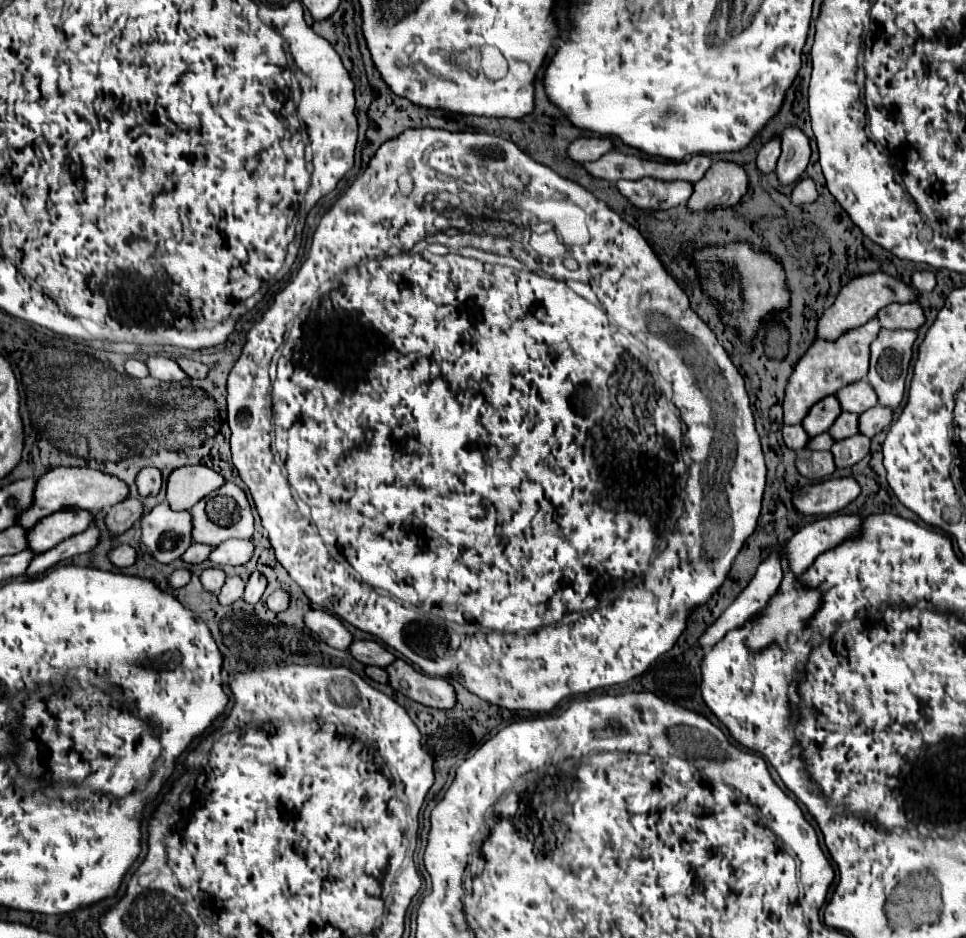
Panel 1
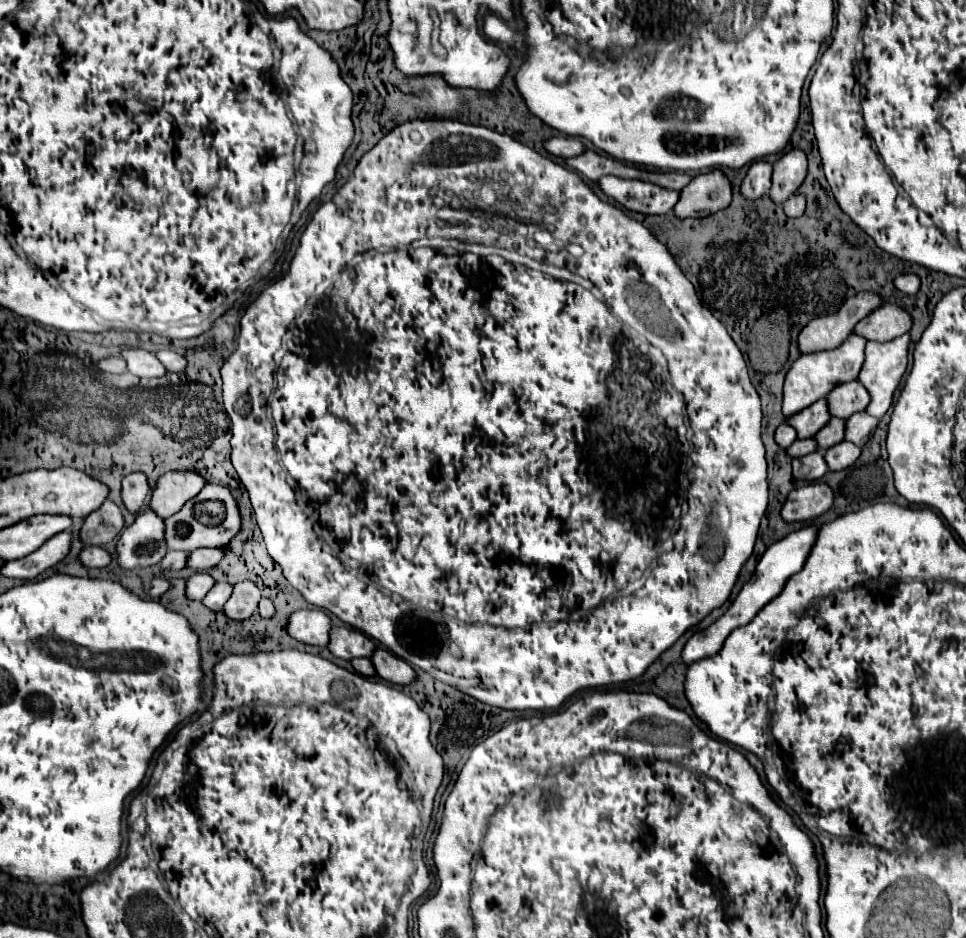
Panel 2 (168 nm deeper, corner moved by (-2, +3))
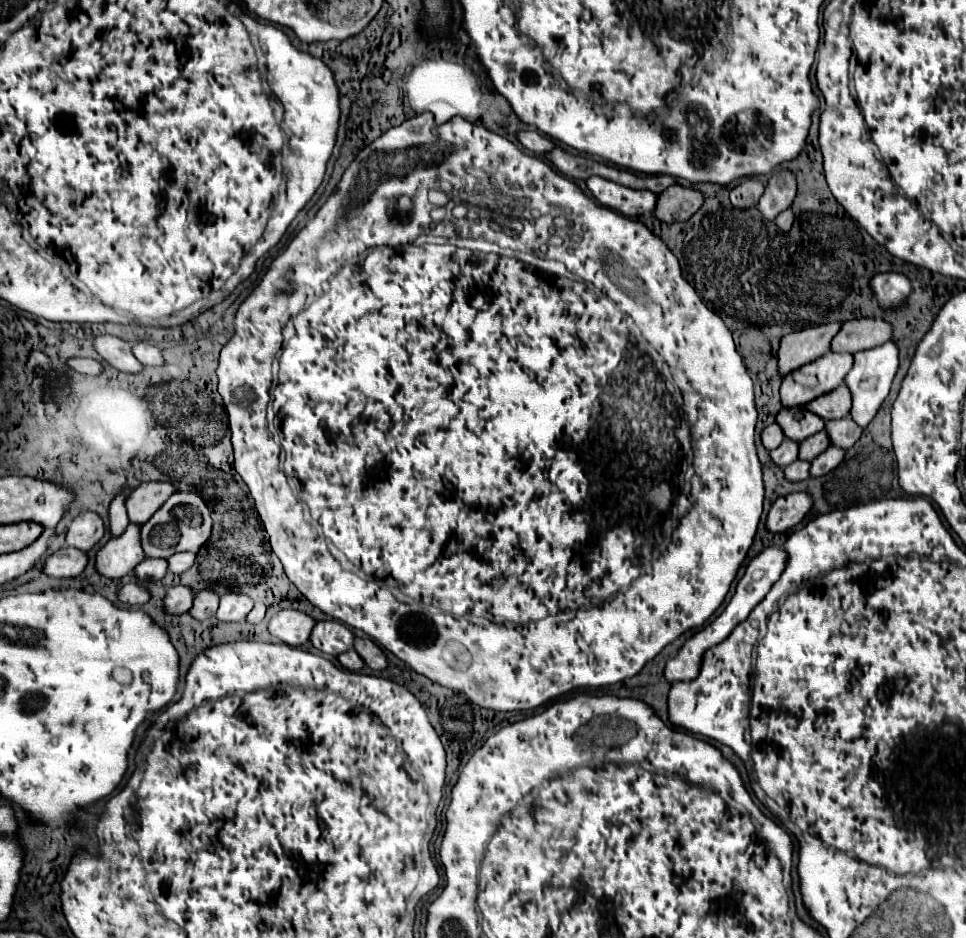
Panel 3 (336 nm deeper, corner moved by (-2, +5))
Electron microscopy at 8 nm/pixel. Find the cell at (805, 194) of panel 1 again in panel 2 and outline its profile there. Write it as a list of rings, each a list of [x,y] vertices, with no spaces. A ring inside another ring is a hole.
[[[794,194],[792,198],[788,198],[788,200],[784,202],[784,212],[786,212],[788,216],[792,216],[792,218],[802,216],[804,210],[806,210],[806,196],[804,196],[804,194]]]

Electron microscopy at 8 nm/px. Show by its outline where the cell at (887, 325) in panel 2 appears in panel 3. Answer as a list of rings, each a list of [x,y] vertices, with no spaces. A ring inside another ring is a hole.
[[[856,318],[844,322],[840,332],[834,336],[830,350],[832,352],[850,352],[876,348],[892,338],[892,328],[880,318]]]

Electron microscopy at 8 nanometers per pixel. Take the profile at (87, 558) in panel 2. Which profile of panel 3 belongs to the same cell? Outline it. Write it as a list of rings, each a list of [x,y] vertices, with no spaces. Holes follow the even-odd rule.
[[[64,546],[44,560],[42,572],[52,578],[74,578],[82,574],[86,564],[88,564],[88,558],[82,550]]]

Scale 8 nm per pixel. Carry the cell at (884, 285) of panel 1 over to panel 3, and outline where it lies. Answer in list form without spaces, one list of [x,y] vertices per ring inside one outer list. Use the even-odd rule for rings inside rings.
[[[842,322],[822,324],[816,328],[806,328],[800,332],[792,332],[780,340],[778,348],[778,372],[784,378],[788,372],[814,362],[816,358],[830,352],[830,342],[840,330]]]

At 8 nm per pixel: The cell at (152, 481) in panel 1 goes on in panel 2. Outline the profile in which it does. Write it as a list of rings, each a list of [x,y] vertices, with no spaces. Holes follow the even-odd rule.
[[[134,472],[134,474],[128,474],[122,482],[122,500],[124,500],[124,506],[126,510],[130,512],[138,512],[146,498],[150,494],[150,486],[148,486],[148,476],[142,474],[142,472]]]

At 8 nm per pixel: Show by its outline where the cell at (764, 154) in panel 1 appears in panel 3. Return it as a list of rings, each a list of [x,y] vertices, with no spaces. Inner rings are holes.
[[[750,178],[730,190],[730,202],[734,208],[752,208],[758,204],[762,194],[764,194],[762,182]]]

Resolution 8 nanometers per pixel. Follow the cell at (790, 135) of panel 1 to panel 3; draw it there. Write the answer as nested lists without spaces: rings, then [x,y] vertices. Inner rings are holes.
[[[782,170],[780,174],[776,174],[776,182],[768,182],[766,192],[758,202],[758,210],[762,212],[764,218],[774,220],[780,212],[792,206],[794,196],[796,196],[794,174],[788,170]]]

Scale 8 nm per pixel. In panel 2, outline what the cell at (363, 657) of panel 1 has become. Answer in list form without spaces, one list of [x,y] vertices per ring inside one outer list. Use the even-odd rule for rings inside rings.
[[[334,628],[330,636],[328,650],[344,660],[352,658],[370,658],[372,650],[376,650],[374,640],[354,628]]]

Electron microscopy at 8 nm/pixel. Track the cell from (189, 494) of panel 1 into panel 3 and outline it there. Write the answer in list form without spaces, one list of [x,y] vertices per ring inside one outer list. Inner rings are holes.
[[[142,482],[126,496],[126,512],[132,524],[144,524],[176,488],[170,482]]]

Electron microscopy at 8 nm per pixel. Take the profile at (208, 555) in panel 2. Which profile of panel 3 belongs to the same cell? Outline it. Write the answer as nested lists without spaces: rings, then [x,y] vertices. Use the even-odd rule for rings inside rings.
[[[180,552],[176,556],[170,556],[168,558],[168,572],[182,574],[194,564],[194,560],[196,560],[196,554],[192,554],[192,552]]]

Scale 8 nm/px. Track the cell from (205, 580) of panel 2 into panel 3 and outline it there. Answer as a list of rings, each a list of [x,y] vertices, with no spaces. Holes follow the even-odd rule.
[[[172,586],[164,596],[164,610],[168,614],[184,614],[192,606],[192,590],[188,586]]]

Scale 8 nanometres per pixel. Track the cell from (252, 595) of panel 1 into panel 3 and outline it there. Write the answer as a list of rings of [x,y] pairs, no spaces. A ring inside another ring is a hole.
[[[228,592],[220,598],[220,608],[216,612],[216,618],[222,622],[238,622],[244,620],[248,610],[252,610],[254,602],[252,598],[236,592]]]

